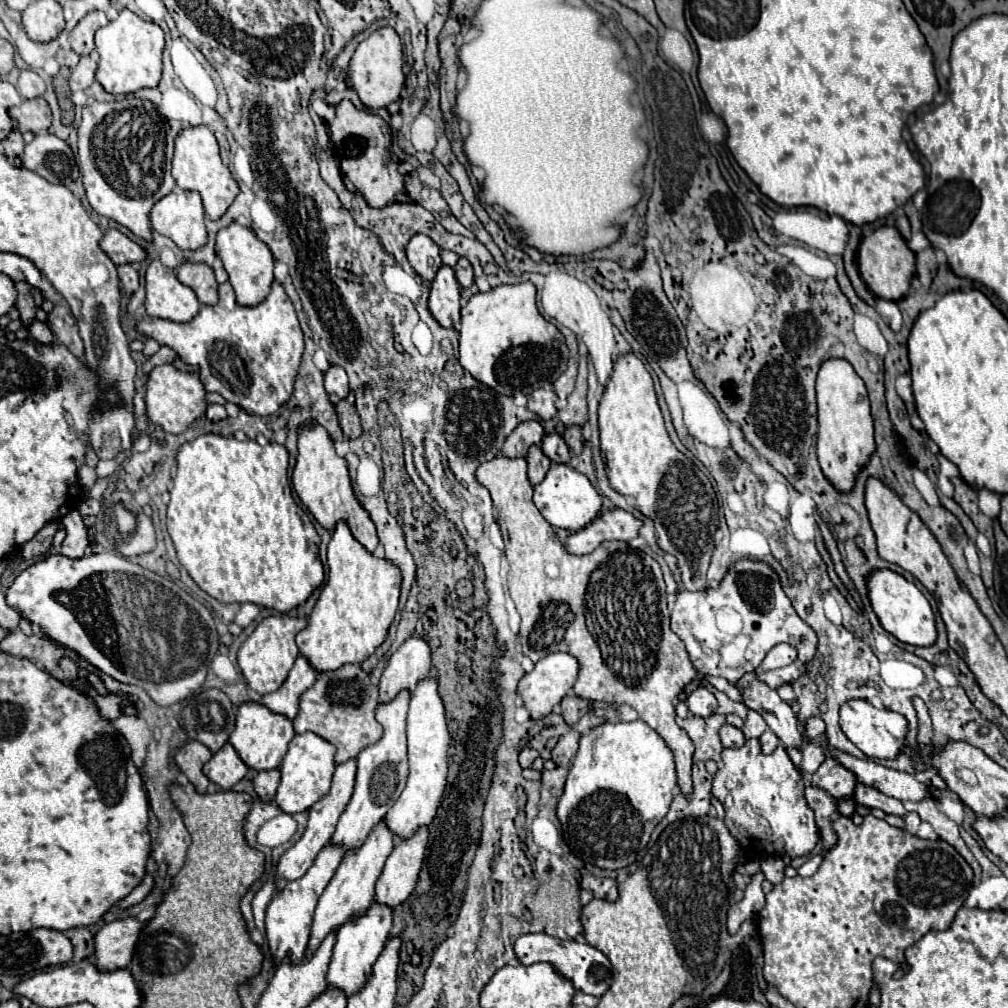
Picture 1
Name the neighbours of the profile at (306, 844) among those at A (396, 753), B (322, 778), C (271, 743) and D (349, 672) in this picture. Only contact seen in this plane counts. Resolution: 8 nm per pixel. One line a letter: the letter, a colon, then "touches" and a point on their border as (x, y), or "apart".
A: touches (346, 805)
B: touches (328, 789)
C: apart
D: touches (346, 761)

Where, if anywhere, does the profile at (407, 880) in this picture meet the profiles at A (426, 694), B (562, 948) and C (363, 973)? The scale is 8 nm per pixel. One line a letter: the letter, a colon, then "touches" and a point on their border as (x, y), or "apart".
A: touches (412, 835)
B: apart
C: touches (383, 905)

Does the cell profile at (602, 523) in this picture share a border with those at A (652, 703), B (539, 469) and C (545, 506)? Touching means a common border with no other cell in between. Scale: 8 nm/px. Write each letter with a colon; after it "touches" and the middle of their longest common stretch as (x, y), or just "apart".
A: touches (593, 550)
B: apart
C: touches (587, 524)

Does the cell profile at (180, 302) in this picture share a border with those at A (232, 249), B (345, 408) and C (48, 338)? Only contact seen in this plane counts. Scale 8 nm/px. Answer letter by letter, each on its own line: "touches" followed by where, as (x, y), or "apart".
A: apart
B: apart
C: apart

